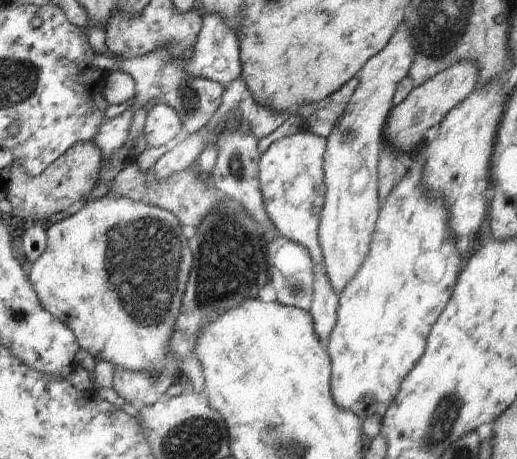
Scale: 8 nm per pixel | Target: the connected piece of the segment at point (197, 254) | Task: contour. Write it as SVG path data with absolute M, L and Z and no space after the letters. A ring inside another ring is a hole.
M226 198L223 205L215 207L197 227L197 233L189 239L189 247L193 251L193 269L187 281L187 289L181 303L181 313L177 317L177 325L173 329L169 347L171 353L179 355L181 372L190 376L192 390L196 393L204 390L203 365L197 359L195 346L199 329L203 323L211 323L219 313L229 307L241 305L247 299L258 298L259 291L269 281L268 262L266 261L266 242L261 243L262 232L257 223L249 217L249 213L239 207L235 201ZM243 243L251 243L245 247ZM255 253L255 255L253 255Z

